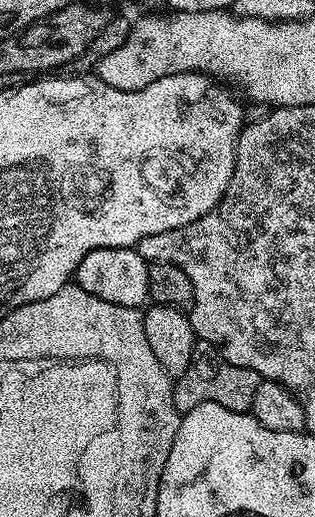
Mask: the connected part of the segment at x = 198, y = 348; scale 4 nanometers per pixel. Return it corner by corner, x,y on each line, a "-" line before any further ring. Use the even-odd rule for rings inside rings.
195,344
192,351
192,363
184,370
184,375
173,378
172,403
181,415
200,407
200,403
220,403
220,407
228,407
228,411
248,413
252,407
252,399
256,399
256,387
264,380
256,371
248,367
236,367
236,363
228,363
211,345

